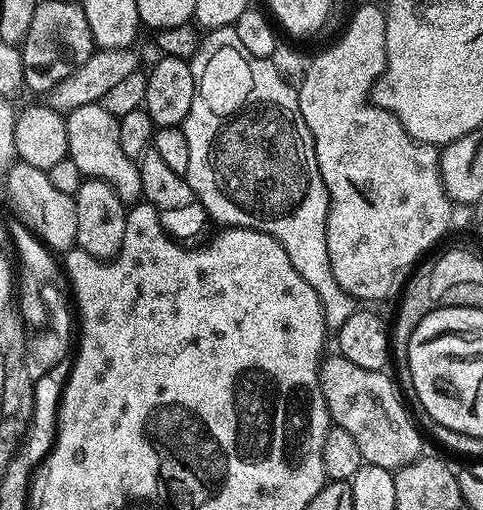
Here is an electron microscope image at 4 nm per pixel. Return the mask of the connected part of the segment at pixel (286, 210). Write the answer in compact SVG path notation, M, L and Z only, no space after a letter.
M220 27L216 31L208 31L201 38L200 48L196 50L190 62L196 88L194 89L194 105L190 105L190 113L182 124L186 133L186 141L190 144L190 165L186 176L187 190L196 194L193 195L195 202L203 205L209 220L214 221L214 219L217 219L218 222L224 223L220 225L228 229L248 227L251 231L261 231L279 241L282 249L286 249L286 253L290 257L290 265L294 265L294 269L298 273L302 273L302 281L306 281L306 285L310 285L310 289L314 289L314 293L318 293L318 301L322 305L322 313L324 314L325 328L329 332L339 333L342 325L346 325L346 321L350 321L350 317L358 309L358 301L350 293L346 293L346 289L342 289L342 285L338 285L334 281L334 269L330 269L330 253L326 249L328 187L322 181L322 173L318 169L318 157L314 149L314 141L310 129L302 117L297 88L287 78L278 73L278 69L274 67L270 59L259 59L250 53L246 53L246 49L242 49L242 41L238 41L238 33L227 27Z

